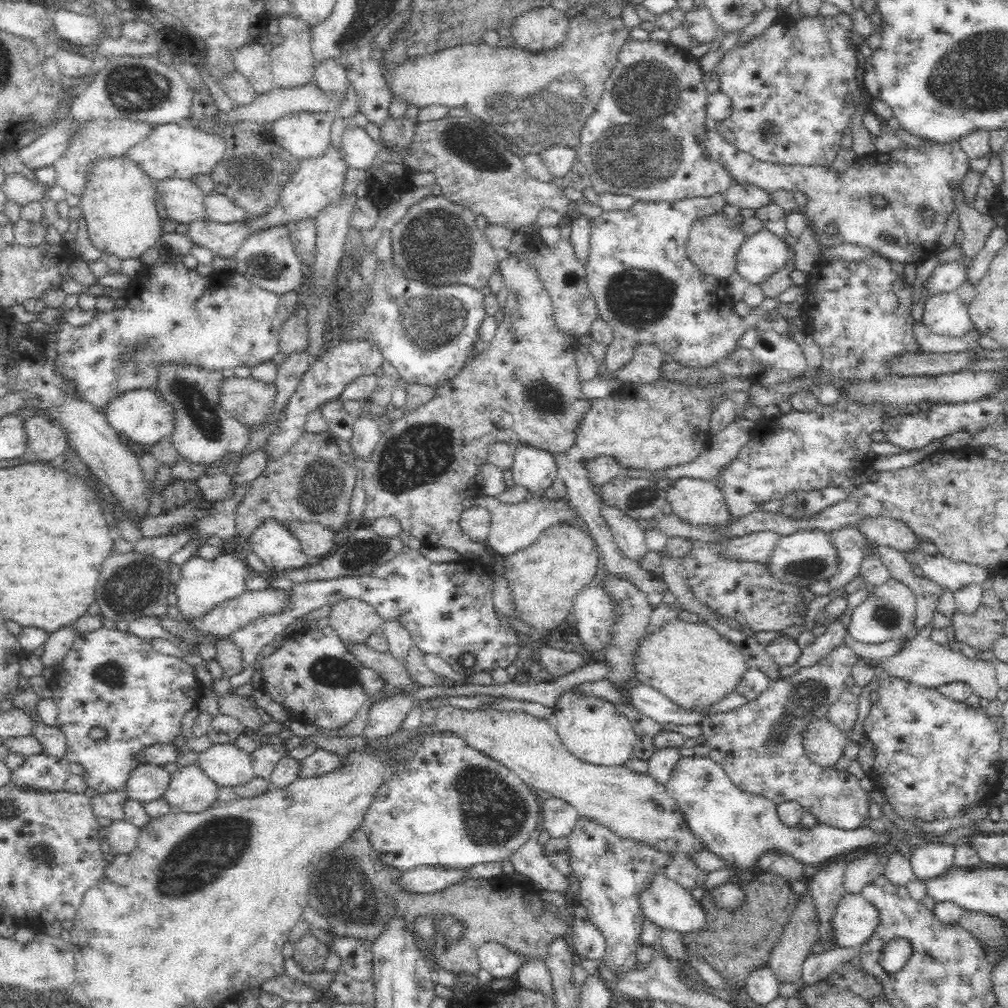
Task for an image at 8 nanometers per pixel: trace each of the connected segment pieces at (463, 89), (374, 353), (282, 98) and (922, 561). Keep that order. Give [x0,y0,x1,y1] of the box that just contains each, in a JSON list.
[[383,12,630,124],[265,340,382,461],[220,82,341,122],[904,550,989,593]]

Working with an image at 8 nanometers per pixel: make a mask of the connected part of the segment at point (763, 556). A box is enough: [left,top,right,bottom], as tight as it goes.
[721,530,783,563]

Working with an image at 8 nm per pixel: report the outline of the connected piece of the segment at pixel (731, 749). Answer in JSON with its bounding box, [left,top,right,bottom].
[700,643,872,829]

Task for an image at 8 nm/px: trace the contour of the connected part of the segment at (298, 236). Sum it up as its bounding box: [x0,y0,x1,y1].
[289,219,317,267]

